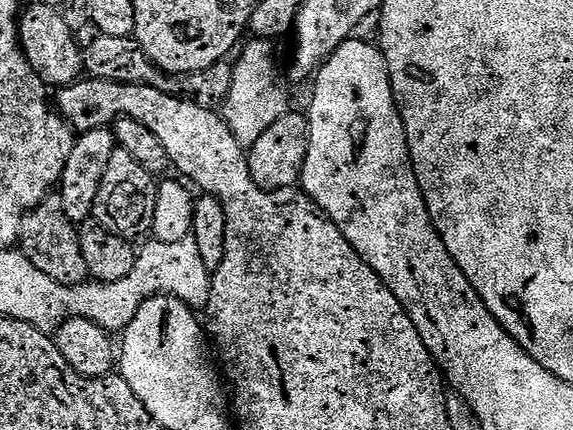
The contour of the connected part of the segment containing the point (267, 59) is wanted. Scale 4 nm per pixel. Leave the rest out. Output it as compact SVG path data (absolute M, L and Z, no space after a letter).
M257 38L249 42L251 44L246 49L241 49L242 57L239 58L238 64L236 63L234 81L226 99L220 105L220 113L222 112L223 116L221 119L230 129L230 135L235 136L246 150L249 150L280 117L287 115L289 108L286 107L290 104L285 90L278 85L277 74L274 73L274 60L270 57L271 45Z

